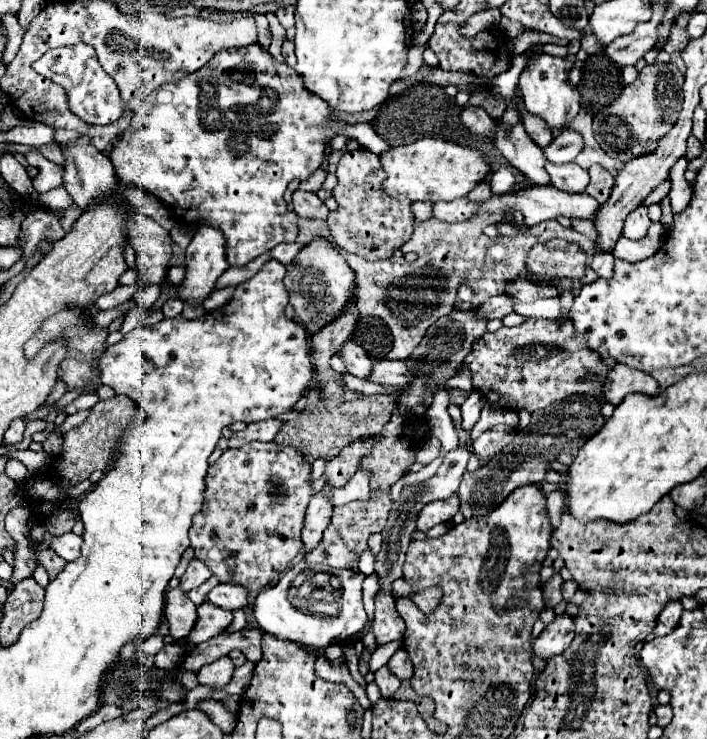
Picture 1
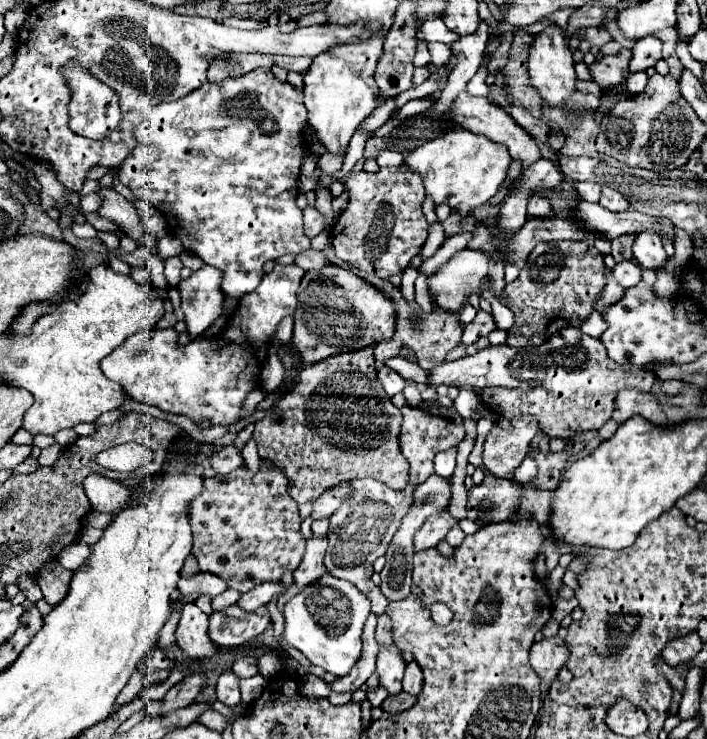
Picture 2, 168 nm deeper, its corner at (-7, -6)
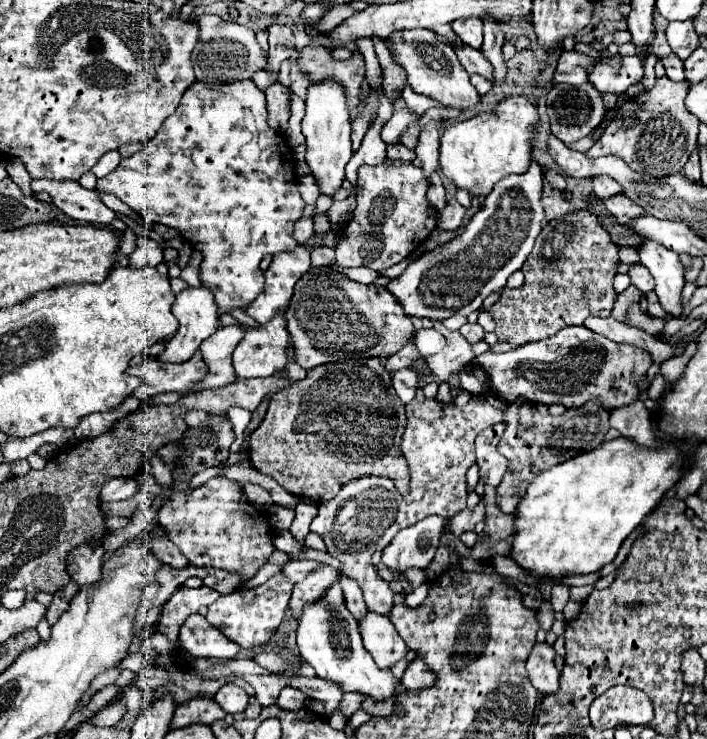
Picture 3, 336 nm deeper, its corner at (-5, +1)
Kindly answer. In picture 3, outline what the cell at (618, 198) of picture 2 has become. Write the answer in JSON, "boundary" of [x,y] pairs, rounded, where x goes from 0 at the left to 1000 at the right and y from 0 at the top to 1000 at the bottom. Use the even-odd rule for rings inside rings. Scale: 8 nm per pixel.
{"boundary":[[[870,263],[853,271],[856,281],[864,287],[871,298],[881,304],[887,304],[890,298],[912,290],[909,281],[904,276],[898,276],[895,271],[890,271],[884,263]]]}

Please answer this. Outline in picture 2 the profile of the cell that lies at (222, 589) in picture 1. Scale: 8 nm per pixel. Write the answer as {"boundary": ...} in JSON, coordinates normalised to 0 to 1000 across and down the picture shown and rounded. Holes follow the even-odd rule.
{"boundary":[[[386,786],[386,789],[369,789],[364,794],[358,794],[355,800],[344,802],[341,811],[338,811],[338,821],[347,824],[347,827],[361,827],[364,821],[380,816],[389,805],[397,805],[403,802],[403,794],[395,789],[395,786]]]}

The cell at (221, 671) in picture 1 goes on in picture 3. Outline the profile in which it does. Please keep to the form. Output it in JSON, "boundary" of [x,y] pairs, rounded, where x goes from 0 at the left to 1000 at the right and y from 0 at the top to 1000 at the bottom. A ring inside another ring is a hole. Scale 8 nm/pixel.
{"boundary":[[[318,926],[310,931],[310,936],[304,939],[304,950],[324,966],[332,966],[332,963],[344,963],[347,955],[349,955],[349,936],[335,928],[335,926]]]}

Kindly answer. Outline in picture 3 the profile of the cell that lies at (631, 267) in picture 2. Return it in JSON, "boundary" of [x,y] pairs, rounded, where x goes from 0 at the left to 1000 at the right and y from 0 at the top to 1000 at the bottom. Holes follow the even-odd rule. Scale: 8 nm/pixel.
{"boundary":[[[893,357],[890,360],[890,376],[893,376],[893,384],[901,387],[909,398],[921,395],[926,390],[926,382],[921,379],[921,371],[915,368],[915,363],[909,363],[907,357]]]}

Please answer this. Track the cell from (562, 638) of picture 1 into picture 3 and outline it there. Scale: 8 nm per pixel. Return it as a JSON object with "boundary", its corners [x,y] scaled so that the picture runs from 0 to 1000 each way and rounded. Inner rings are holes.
{"boundary":[[[760,869],[745,890],[745,909],[751,926],[768,939],[782,939],[791,934],[791,909],[785,904],[785,877],[774,869]]]}

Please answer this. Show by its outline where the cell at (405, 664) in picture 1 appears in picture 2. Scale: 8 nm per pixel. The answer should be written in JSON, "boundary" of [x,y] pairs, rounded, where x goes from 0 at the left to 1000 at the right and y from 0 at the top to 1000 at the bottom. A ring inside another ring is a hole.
{"boundary":[[[581,894],[573,905],[573,916],[570,916],[570,935],[579,938],[579,940],[593,940],[598,932],[598,911],[595,911],[595,903]]]}

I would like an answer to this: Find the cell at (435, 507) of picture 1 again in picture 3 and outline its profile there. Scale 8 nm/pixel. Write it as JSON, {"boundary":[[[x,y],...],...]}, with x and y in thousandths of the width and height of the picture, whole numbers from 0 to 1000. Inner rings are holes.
{"boundary":[[[604,698],[579,714],[570,714],[553,736],[542,744],[542,763],[556,771],[576,771],[581,766],[604,769],[621,739],[624,717],[632,704],[627,698]]]}

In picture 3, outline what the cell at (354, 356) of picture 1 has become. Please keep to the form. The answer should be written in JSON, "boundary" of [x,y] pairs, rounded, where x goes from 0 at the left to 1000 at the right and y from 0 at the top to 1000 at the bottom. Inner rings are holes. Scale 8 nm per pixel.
{"boundary":[[[570,498],[562,501],[556,506],[556,525],[562,530],[562,536],[576,547],[587,539],[587,525],[590,525],[590,506],[581,498]]]}

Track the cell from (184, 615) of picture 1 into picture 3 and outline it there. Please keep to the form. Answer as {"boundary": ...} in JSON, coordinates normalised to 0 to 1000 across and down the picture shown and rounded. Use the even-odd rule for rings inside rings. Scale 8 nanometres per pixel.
{"boundary":[[[273,831],[259,842],[253,871],[276,890],[304,893],[327,893],[341,880],[341,874],[332,869],[327,871],[327,866],[321,866],[310,850],[298,850],[284,831]]]}

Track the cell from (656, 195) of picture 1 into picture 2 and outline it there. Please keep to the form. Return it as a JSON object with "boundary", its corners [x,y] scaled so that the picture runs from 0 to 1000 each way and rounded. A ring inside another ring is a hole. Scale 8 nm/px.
{"boundary":[[[881,318],[881,321],[864,326],[864,334],[867,334],[864,345],[867,345],[867,350],[870,350],[873,356],[878,356],[878,353],[893,353],[893,350],[895,350],[895,340],[893,340],[895,326],[898,326],[898,323],[893,323],[893,318]]]}

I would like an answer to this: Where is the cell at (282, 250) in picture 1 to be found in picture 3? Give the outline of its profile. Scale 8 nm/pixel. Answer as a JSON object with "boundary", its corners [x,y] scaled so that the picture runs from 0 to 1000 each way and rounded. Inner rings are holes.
{"boundary":[[[463,333],[440,336],[440,357],[443,360],[471,360],[474,357],[474,338]]]}

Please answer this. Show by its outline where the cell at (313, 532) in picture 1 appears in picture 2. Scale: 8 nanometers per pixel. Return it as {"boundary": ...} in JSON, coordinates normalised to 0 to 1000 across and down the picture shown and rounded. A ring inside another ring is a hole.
{"boundary":[[[440,727],[434,732],[431,751],[429,751],[423,767],[414,773],[417,792],[423,800],[429,800],[434,792],[448,789],[463,775],[463,770],[457,765],[460,746],[463,746],[463,729],[460,727]]]}

